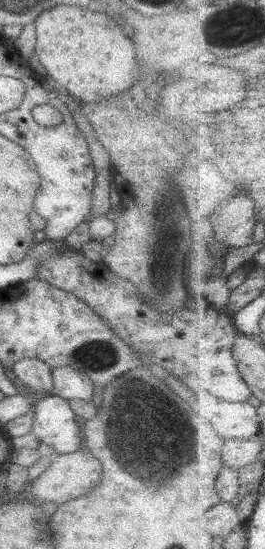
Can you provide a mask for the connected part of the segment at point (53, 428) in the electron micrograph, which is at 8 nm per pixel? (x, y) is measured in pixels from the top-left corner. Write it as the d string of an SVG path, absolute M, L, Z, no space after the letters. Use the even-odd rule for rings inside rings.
M54 394L41 395L41 398L34 404L35 417L29 433L32 433L40 443L49 446L55 454L69 454L82 448L82 435L77 421L75 421L75 415L69 408L68 402L61 397Z

